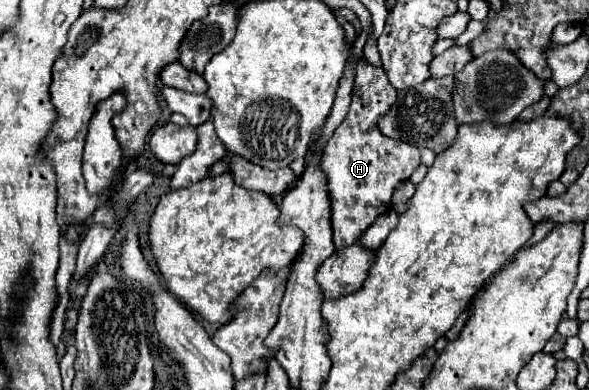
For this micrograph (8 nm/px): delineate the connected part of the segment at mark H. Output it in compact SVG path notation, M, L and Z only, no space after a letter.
M360 60L356 68L352 104L344 122L336 128L334 136L322 150L320 170L326 174L328 198L332 208L334 246L342 250L354 244L360 234L384 212L390 210L390 198L398 182L408 180L414 168L420 164L420 152L402 140L394 140L382 134L378 122L386 116L396 100L396 88L388 82L384 70L374 68L366 60Z

